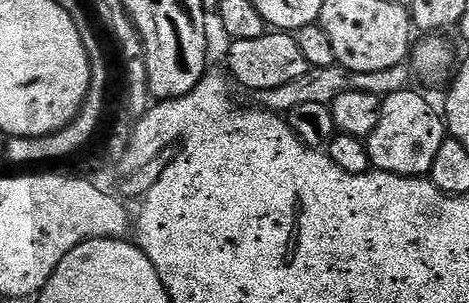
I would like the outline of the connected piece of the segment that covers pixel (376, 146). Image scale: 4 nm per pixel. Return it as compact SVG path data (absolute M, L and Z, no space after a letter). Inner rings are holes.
M411 87L390 93L382 98L380 119L370 137L365 138L371 166L379 173L391 173L401 177L426 177L440 152L440 143L448 136L446 123L438 113Z

